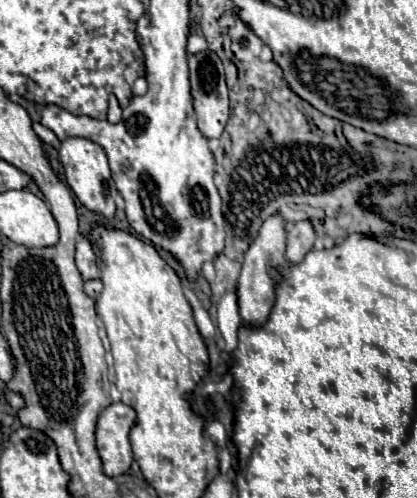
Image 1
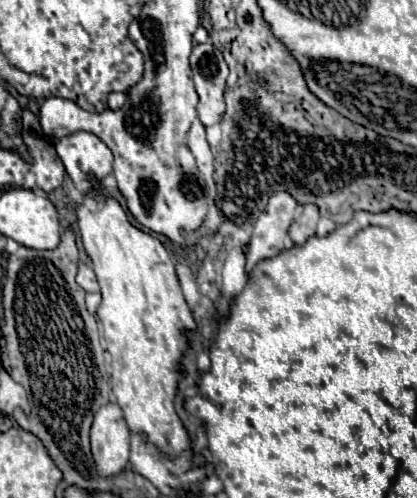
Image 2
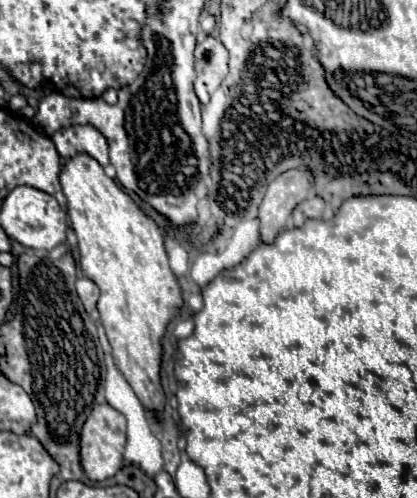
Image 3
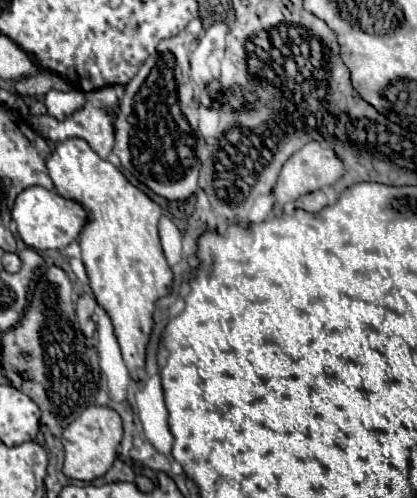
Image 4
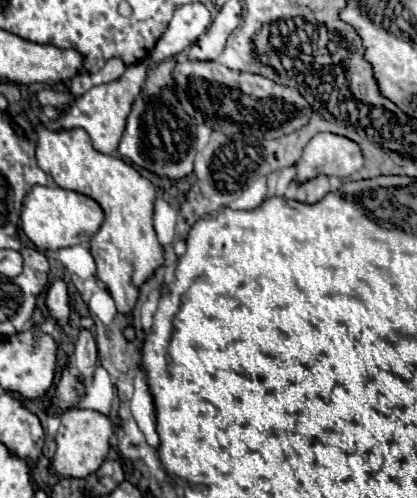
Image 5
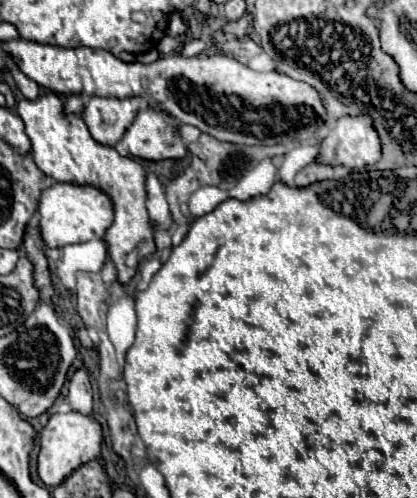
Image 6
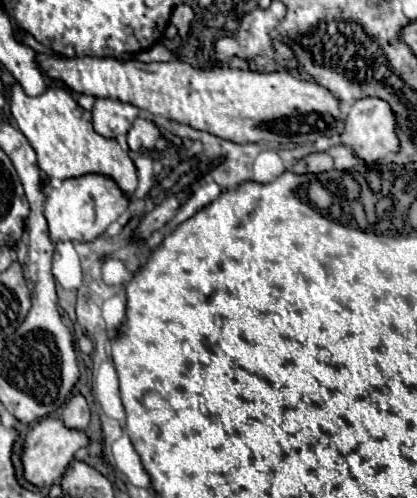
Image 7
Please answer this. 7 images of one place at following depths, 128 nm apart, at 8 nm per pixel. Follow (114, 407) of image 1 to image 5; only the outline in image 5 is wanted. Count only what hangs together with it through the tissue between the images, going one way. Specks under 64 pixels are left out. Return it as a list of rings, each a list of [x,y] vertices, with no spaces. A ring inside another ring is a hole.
[[[68,410],[60,418],[60,430],[56,436],[54,470],[70,478],[86,478],[96,472],[110,452],[110,438],[116,434],[114,422],[96,410]]]

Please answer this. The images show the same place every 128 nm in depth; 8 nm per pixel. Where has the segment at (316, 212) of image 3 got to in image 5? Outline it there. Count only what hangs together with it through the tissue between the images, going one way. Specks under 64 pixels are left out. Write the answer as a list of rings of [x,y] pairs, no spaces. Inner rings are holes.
[[[318,176],[316,180],[308,180],[308,182],[304,182],[304,184],[298,186],[296,200],[302,202],[302,204],[316,204],[316,202],[320,202],[328,192],[330,192],[328,178],[326,178],[326,176]]]

